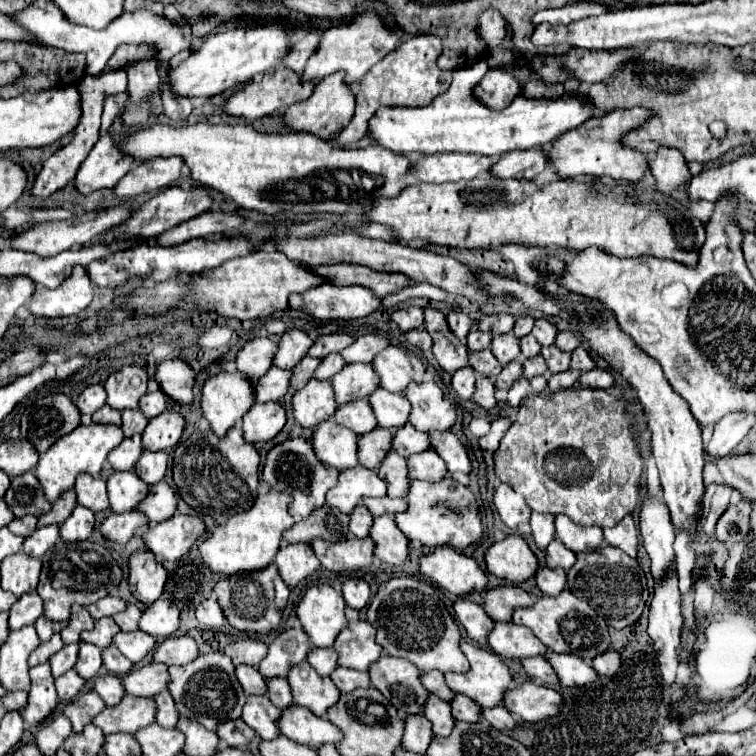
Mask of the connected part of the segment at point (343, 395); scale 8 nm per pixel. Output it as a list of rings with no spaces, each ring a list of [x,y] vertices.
[[[346,364],[336,378],[332,378],[332,390],[338,404],[346,404],[358,398],[368,398],[378,388],[378,376],[370,364]]]

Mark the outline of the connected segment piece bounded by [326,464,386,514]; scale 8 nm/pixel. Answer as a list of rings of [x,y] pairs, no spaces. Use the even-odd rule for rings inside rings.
[[[358,464],[338,474],[338,484],[328,490],[326,504],[350,514],[354,506],[362,504],[360,500],[364,496],[386,496],[386,484],[378,478],[376,470],[368,470]]]

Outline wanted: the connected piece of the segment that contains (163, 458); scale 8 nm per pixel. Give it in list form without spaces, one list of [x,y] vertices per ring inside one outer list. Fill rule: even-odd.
[[[146,452],[138,458],[136,466],[134,466],[134,472],[146,482],[146,484],[154,484],[158,480],[162,480],[164,472],[166,472],[166,466],[168,466],[168,454],[166,452]]]

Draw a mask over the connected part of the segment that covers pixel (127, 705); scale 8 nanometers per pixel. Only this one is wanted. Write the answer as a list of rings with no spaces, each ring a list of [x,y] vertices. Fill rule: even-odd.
[[[124,694],[120,704],[106,706],[104,712],[92,718],[92,724],[102,728],[104,734],[114,734],[114,732],[134,734],[138,728],[152,724],[154,716],[156,716],[156,704],[152,698],[136,698]]]

